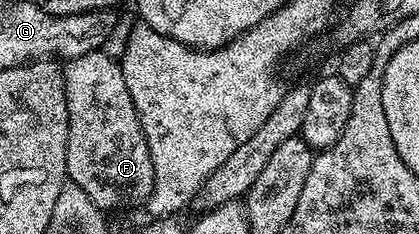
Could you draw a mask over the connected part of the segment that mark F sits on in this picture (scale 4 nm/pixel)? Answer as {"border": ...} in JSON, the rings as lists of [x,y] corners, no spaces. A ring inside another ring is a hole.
{"border":[[[103,50],[86,52],[86,56],[71,59],[64,66],[64,83],[68,93],[68,152],[66,164],[68,176],[73,185],[82,188],[100,210],[111,212],[123,206],[140,206],[147,203],[154,188],[154,164],[150,148],[142,130],[140,117],[130,98],[126,76],[122,76],[119,61],[105,54]]]}

